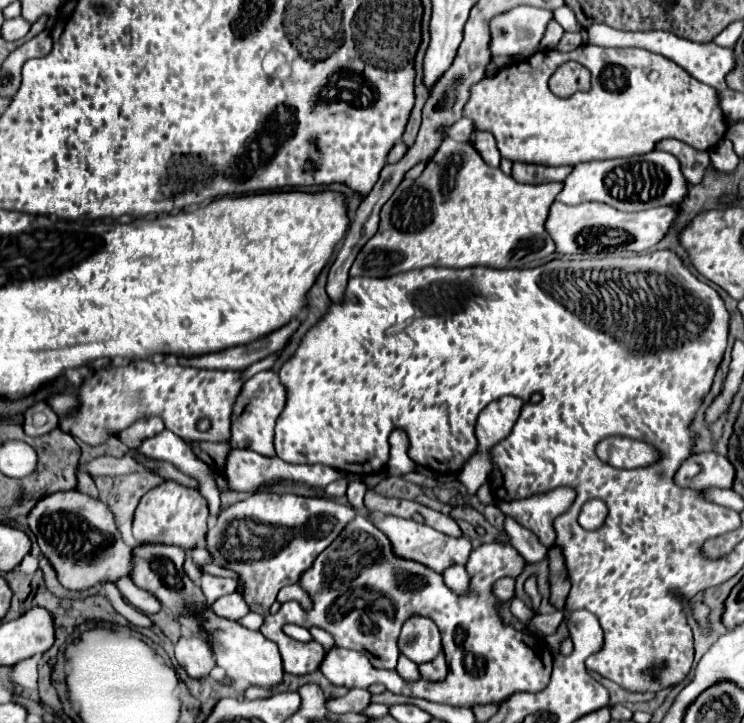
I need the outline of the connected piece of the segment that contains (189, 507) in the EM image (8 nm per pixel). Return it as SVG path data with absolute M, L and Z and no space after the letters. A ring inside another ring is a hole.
M166 480L158 488L152 488L138 504L134 514L134 538L138 546L144 544L168 544L168 546L180 546L186 552L194 550L200 540L206 538L208 532L208 504L200 496L198 490L186 488L178 482Z

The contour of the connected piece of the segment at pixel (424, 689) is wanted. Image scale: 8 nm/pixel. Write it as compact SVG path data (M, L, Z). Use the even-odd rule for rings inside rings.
M356 516L346 528L344 532L340 532L340 536L316 558L313 565L302 574L300 578L300 586L310 594L314 608L310 612L302 612L302 607L298 602L286 602L281 605L280 610L276 614L268 614L264 618L264 623L260 631L266 638L275 642L282 656L284 670L292 675L301 676L305 673L314 672L320 668L320 672L334 684L334 686L344 686L344 688L368 688L370 684L384 684L386 690L394 692L394 694L402 694L408 698L420 698L430 700L430 702L440 702L440 704L450 704L450 706L474 706L474 704L488 704L488 702L500 702L506 696L518 692L518 690L542 690L546 686L546 680L550 680L550 672L552 672L552 654L550 652L534 652L528 644L524 644L524 636L520 630L504 624L500 612L498 612L498 604L500 600L496 598L496 594L492 592L494 582L498 582L500 578L506 576L516 578L523 571L525 560L517 552L516 548L510 542L492 542L492 544L482 544L480 548L476 548L470 558L468 558L468 574L472 574L472 588L468 594L456 594L452 592L442 576L438 572L434 572L428 566L422 566L420 562L414 560L406 560L394 554L392 544L388 540L388 536L378 530L368 518L364 516ZM330 560L332 570L323 570L327 561ZM336 578L350 578L352 582L336 582ZM330 588L354 588L354 604L360 604L364 612L358 608L350 608L350 606L338 606L336 604L336 636L334 636L334 646L332 647L326 658L324 658L324 646L318 644L316 640L310 642L298 642L298 640L288 637L282 629L288 622L300 624L304 628L310 626L320 626L324 630L330 632ZM414 616L428 616L436 622L436 626L440 628L442 634L442 650L446 654L446 662L448 662L448 676L440 682L430 682L430 680L416 680L416 682L408 682L404 680L396 670L380 670L380 668L394 668L396 660L398 660L398 636L400 636L400 628L402 624ZM364 652L372 652L376 654L378 662L376 668L370 664L368 656ZM464 664L472 664L472 675L466 671Z

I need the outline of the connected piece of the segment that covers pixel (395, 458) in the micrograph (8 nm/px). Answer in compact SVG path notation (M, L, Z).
M396 428L390 434L390 462L388 462L388 474L392 476L404 476L408 472L414 472L416 464L408 454L408 434L402 428Z

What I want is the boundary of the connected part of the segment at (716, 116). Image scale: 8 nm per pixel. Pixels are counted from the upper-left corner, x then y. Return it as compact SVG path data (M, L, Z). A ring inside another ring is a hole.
M582 44L568 54L562 54L558 50L540 50L532 56L532 60L520 60L500 68L494 76L482 78L470 88L470 98L462 114L464 118L470 118L474 122L474 130L494 134L502 158L510 162L542 166L576 166L580 162L646 154L654 150L654 144L658 140L664 138L676 138L698 150L708 150L718 140L722 140L726 130L716 90L692 78L674 60L644 48L604 48L594 44ZM568 60L576 60L592 72L592 88L588 94L558 98L556 94L550 92L548 78L554 74L558 66L562 66Z

